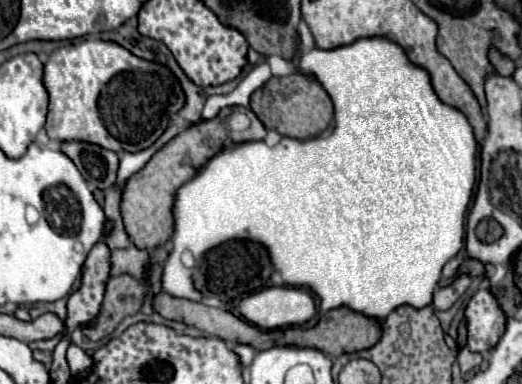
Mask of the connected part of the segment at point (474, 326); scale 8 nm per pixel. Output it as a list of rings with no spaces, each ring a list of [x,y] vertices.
[[[486,289],[476,291],[464,315],[468,329],[468,349],[474,353],[492,351],[506,331],[506,317],[494,295]]]

